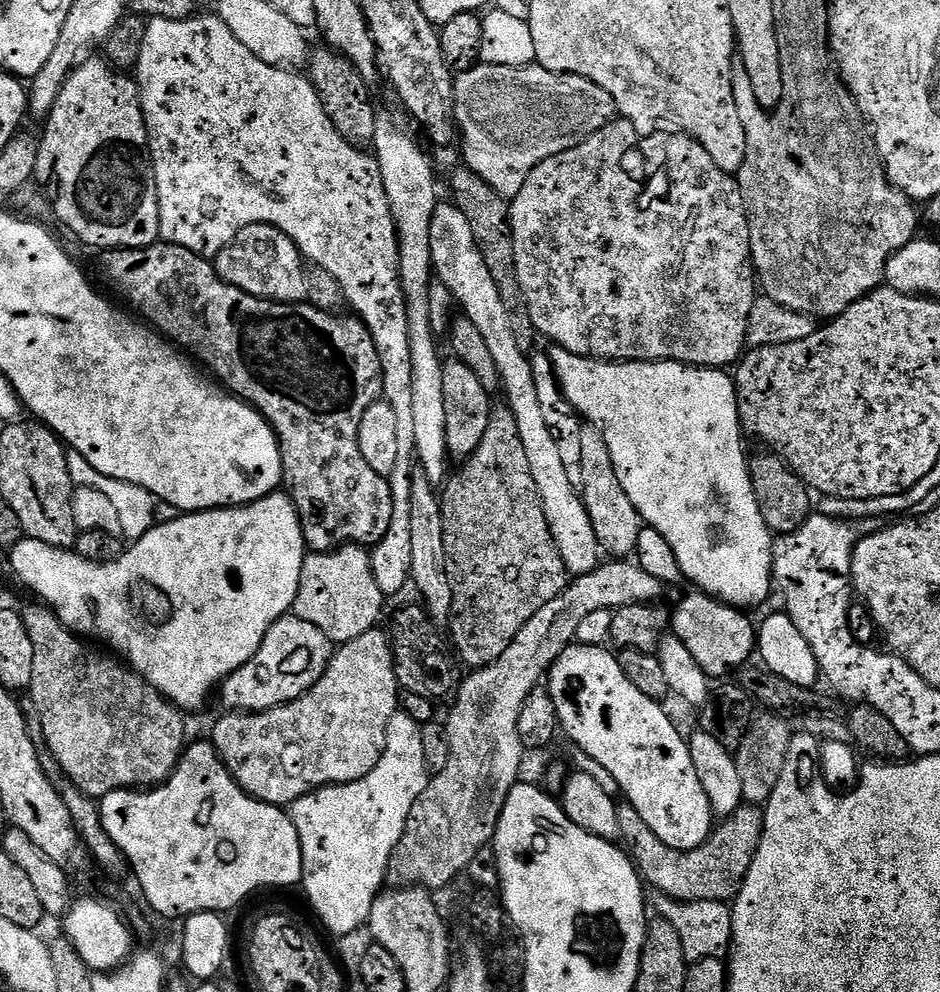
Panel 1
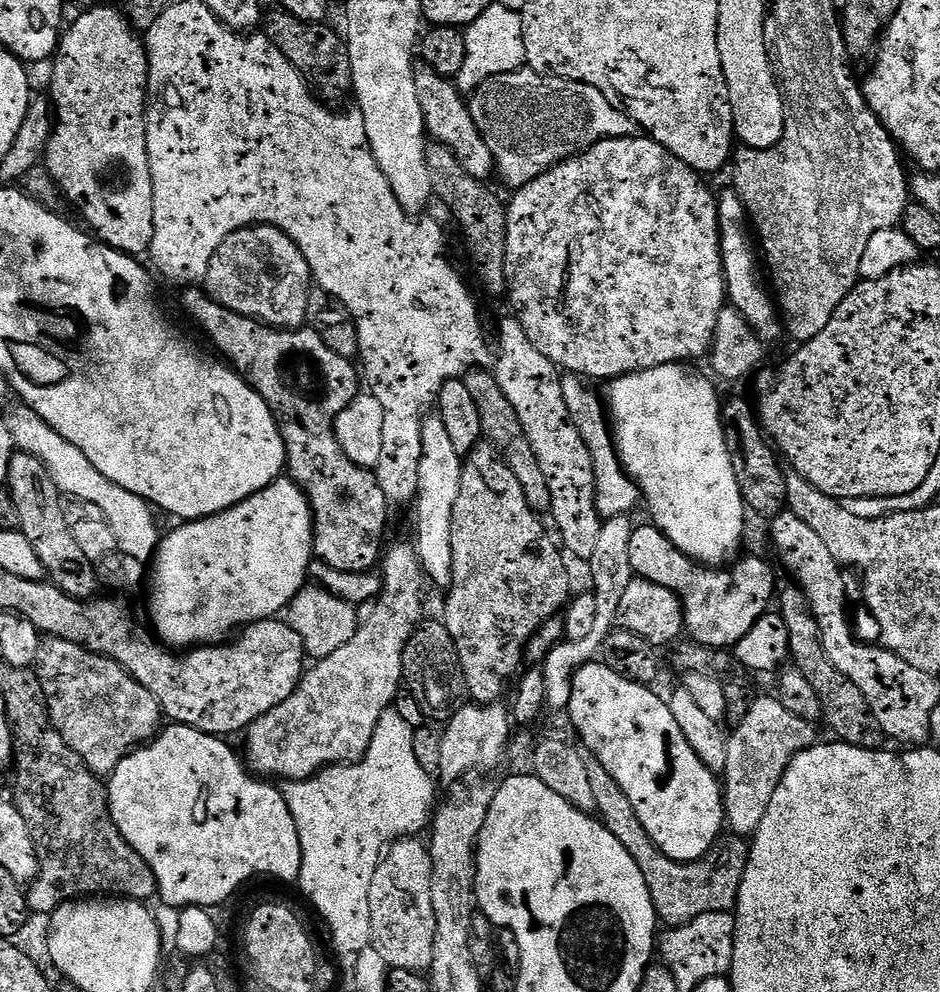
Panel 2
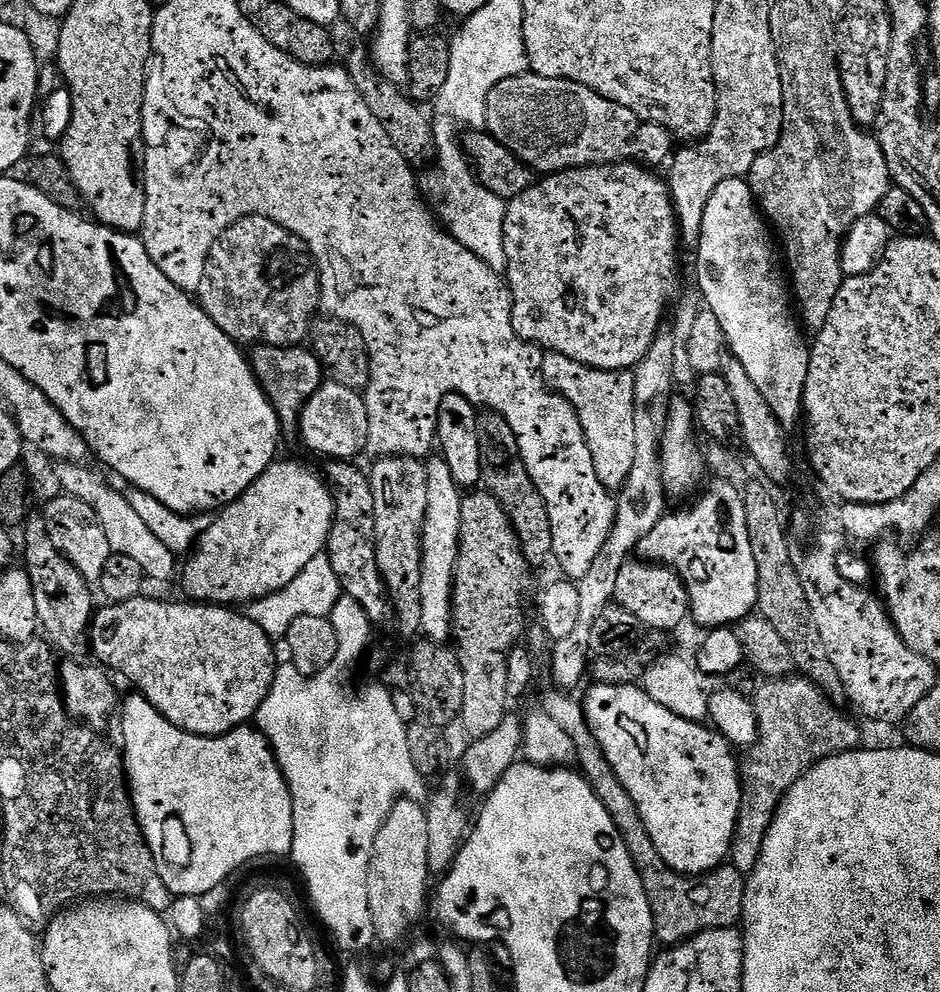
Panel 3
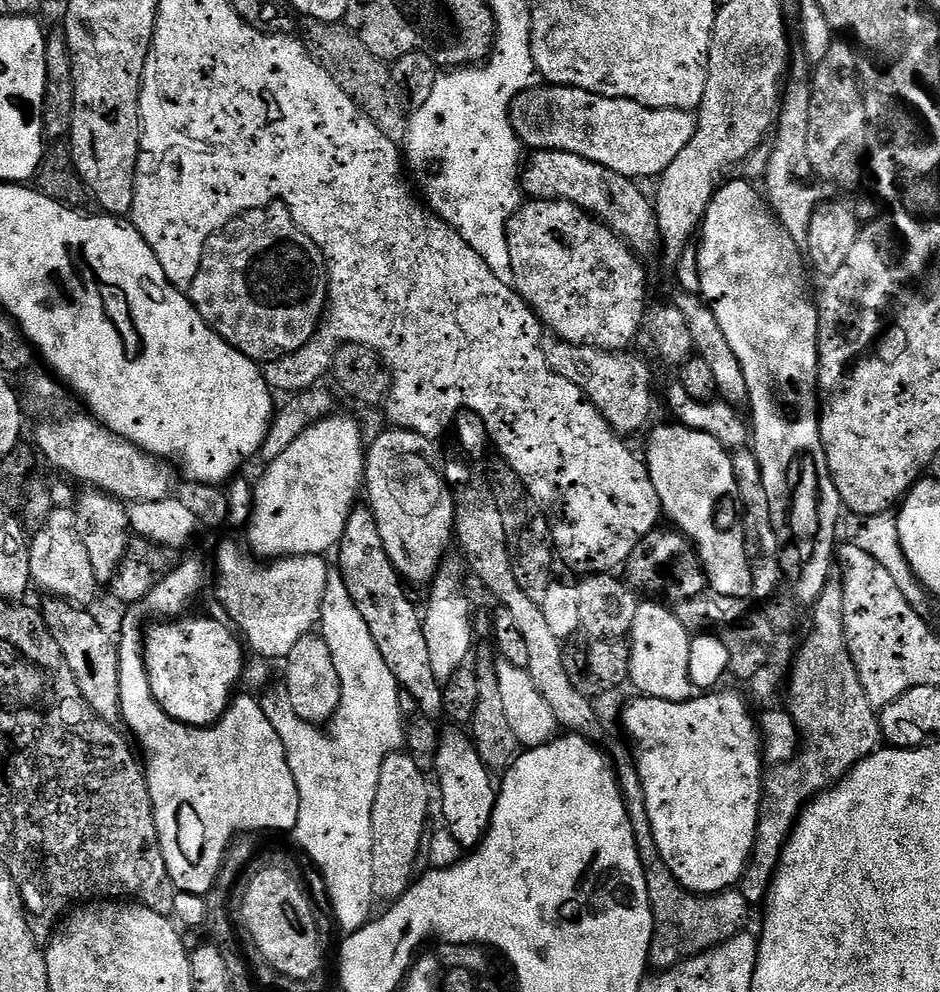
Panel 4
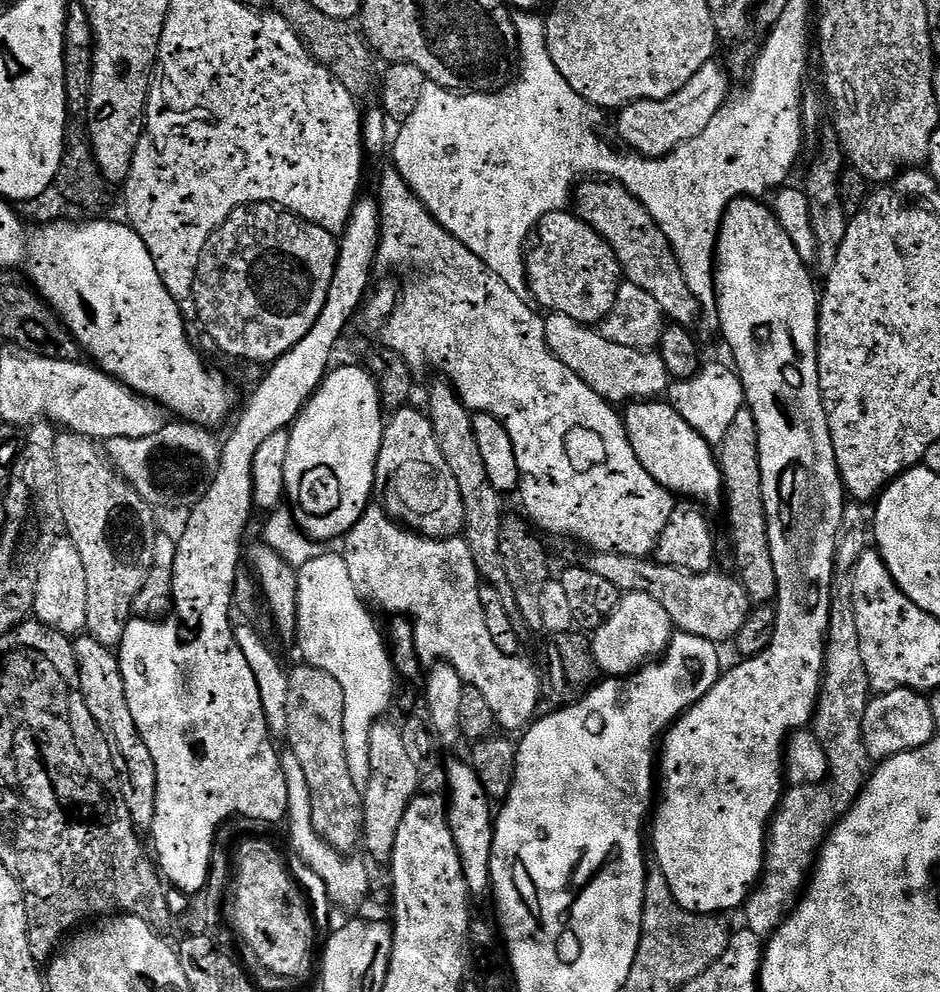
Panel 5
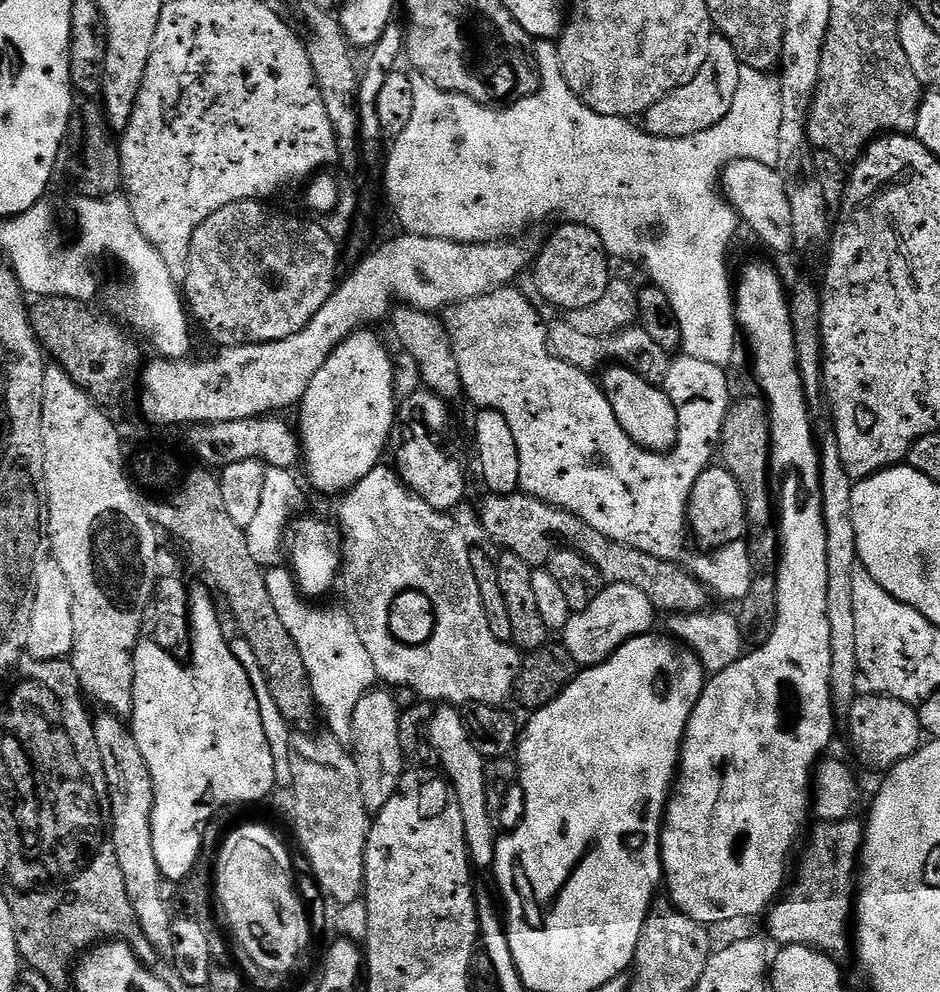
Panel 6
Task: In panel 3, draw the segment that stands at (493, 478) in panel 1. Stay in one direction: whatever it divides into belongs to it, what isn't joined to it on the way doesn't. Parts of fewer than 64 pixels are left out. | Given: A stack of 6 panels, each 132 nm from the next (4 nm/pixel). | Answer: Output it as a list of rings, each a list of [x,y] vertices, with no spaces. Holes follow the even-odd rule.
[[[487,490],[465,495],[460,553],[452,590],[452,631],[456,640],[454,650],[462,666],[466,689],[459,721],[471,739],[490,734],[508,715],[508,659],[502,655],[521,641],[526,630],[522,604],[528,588],[528,571],[528,559],[522,554],[520,540],[498,498],[491,496]],[[494,654],[501,656],[494,658]]]

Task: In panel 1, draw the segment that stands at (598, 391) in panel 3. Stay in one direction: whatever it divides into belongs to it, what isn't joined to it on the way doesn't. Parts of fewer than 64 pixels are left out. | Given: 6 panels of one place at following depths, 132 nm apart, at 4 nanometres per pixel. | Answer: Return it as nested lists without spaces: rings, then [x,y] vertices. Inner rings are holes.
[[[591,426],[581,427],[580,430],[578,480],[578,491],[586,506],[586,514],[590,514],[590,526],[594,526],[594,534],[601,549],[607,555],[609,552],[609,557],[612,558],[631,557],[638,546],[642,521],[638,510],[634,510],[634,502],[630,502],[626,490],[622,490],[618,474],[614,474],[614,462],[610,462],[610,450],[606,450],[602,434]]]

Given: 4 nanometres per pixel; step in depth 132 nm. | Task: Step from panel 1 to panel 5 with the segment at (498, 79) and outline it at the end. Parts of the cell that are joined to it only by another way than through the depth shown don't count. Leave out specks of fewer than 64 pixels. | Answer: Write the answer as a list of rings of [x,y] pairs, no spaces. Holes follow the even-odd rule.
[[[709,62],[706,66],[702,66],[702,70],[698,70],[698,74],[694,74],[691,82],[682,86],[682,90],[678,90],[678,94],[665,100],[634,100],[631,104],[624,105],[615,113],[616,132],[620,135],[621,140],[619,143],[625,149],[638,152],[642,156],[665,156],[678,146],[690,142],[690,138],[698,138],[698,134],[702,134],[702,130],[706,130],[706,126],[710,126],[710,122],[714,122],[714,114],[718,114],[718,110],[722,110],[722,106],[727,104],[730,99],[729,73],[723,67],[721,68],[716,65],[716,62]]]

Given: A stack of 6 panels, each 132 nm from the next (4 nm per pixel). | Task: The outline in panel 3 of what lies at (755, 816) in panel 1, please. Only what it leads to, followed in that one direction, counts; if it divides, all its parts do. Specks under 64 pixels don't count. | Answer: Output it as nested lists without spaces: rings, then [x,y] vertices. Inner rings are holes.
[[[551,691],[544,696],[542,711],[550,714],[551,720],[574,741],[576,764],[579,771],[588,779],[588,783],[592,785],[592,789],[598,794],[602,804],[606,806],[610,818],[614,818],[614,822],[620,831],[620,836],[626,842],[626,850],[630,850],[630,858],[638,870],[638,878],[642,878],[642,886],[646,890],[646,898],[650,902],[652,931],[655,939],[659,943],[661,940],[664,946],[675,946],[684,943],[690,936],[698,935],[699,932],[714,930],[715,928],[737,927],[741,923],[744,914],[744,889],[746,887],[744,875],[737,868],[731,866],[721,866],[712,872],[704,873],[703,876],[686,876],[670,868],[668,863],[662,858],[662,854],[658,854],[658,850],[654,846],[654,842],[650,838],[642,818],[638,814],[638,806],[634,802],[634,798],[630,798],[626,786],[622,786],[622,782],[618,782],[618,774],[614,774],[614,766],[610,766],[610,762],[606,762],[606,754],[602,750],[602,746],[598,746],[598,738],[594,738],[594,734],[588,725],[583,703],[579,699],[575,700],[572,697],[575,695],[569,694],[567,691]]]

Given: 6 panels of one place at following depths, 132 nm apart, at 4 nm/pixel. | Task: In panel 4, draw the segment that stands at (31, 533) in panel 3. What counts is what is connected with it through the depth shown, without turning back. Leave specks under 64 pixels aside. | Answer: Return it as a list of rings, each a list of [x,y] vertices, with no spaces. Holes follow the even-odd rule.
[[[48,598],[45,599],[45,601],[45,604],[42,604],[44,621],[50,630],[50,634],[54,634],[54,642],[58,642],[58,647],[61,648],[62,654],[66,658],[66,662],[70,665],[70,671],[74,673],[74,682],[78,682],[78,690],[82,690],[82,698],[86,698],[86,702],[90,705],[90,707],[92,707],[96,716],[100,716],[107,724],[113,726],[119,725],[121,723],[122,717],[120,715],[120,695],[118,694],[118,674],[120,673],[118,670],[118,654],[120,653],[120,649],[118,647],[117,641],[114,639],[114,636],[112,640],[111,634],[108,633],[107,630],[104,629],[103,626],[100,625],[90,613],[88,613],[89,609],[87,607],[78,604],[69,604],[68,601],[59,598]]]

